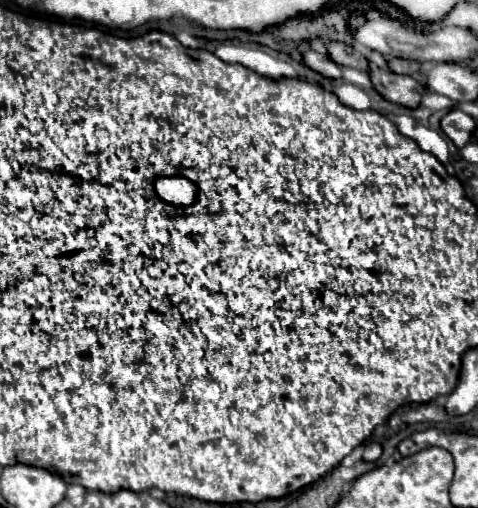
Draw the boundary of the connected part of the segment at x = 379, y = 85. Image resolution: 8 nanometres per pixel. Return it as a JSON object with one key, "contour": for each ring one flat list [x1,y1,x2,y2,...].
{"contour":[[370,68,370,82,376,88,380,96,384,96,388,102,402,104,406,108,416,108,420,104,420,98,424,94,424,86,416,82,412,76,400,76,390,70,382,68]]}

